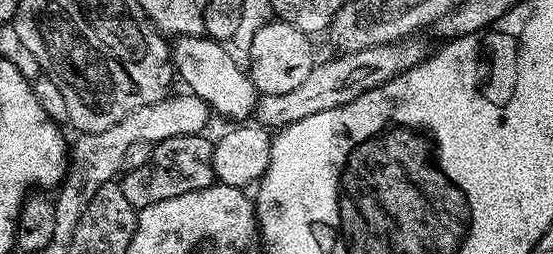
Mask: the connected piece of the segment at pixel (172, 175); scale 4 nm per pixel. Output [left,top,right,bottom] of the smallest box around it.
[120,134,215,210]

